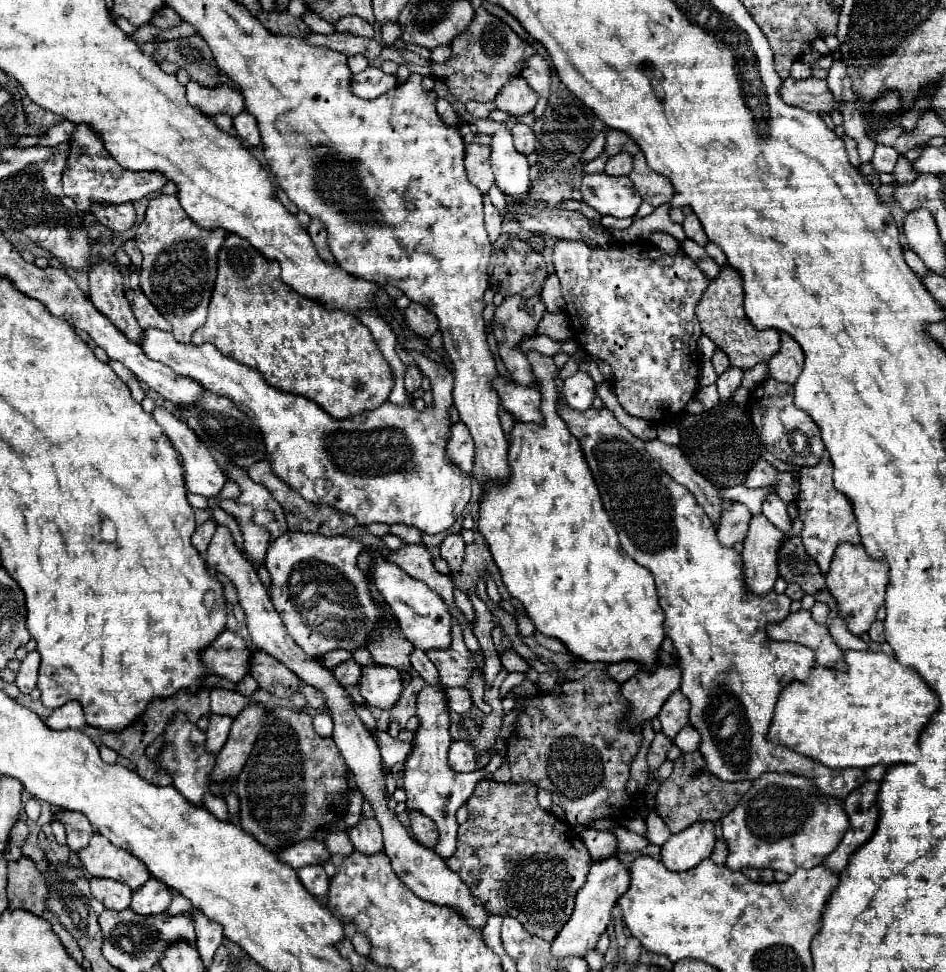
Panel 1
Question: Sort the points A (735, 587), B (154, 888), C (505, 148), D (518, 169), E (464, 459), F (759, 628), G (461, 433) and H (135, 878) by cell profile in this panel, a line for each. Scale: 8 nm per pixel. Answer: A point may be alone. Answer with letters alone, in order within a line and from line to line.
A F
B
C D
E G
H

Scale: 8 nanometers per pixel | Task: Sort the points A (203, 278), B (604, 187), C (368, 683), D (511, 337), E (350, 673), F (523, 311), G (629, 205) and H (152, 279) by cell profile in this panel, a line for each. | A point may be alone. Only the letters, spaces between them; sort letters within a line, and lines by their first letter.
A H
B G
C
D F
E

